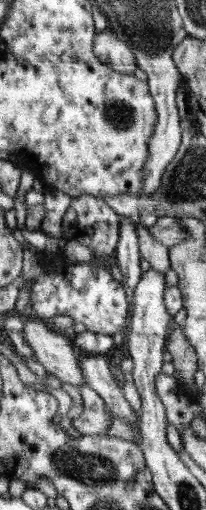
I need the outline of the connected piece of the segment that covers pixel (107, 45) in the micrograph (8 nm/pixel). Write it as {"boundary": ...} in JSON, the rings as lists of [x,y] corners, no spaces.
{"boundary":[[[112,30],[101,31],[94,42],[96,57],[103,64],[123,74],[132,74],[139,68],[132,47],[124,43]]]}

